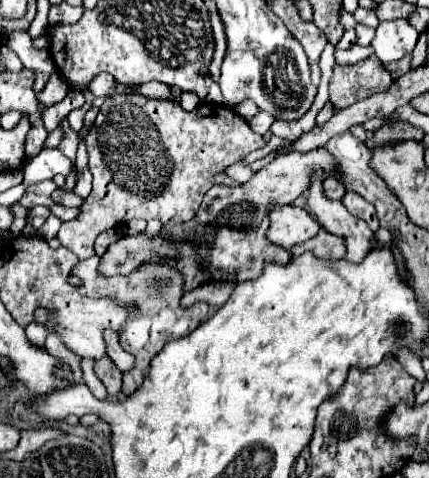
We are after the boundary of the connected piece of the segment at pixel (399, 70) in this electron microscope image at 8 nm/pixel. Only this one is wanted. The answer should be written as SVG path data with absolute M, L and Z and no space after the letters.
M406 55L406 57L402 57L402 59L396 61L396 63L388 63L386 67L388 67L388 71L392 73L392 77L398 79L398 77L406 75L406 71L410 71L410 65L412 65L412 55Z

